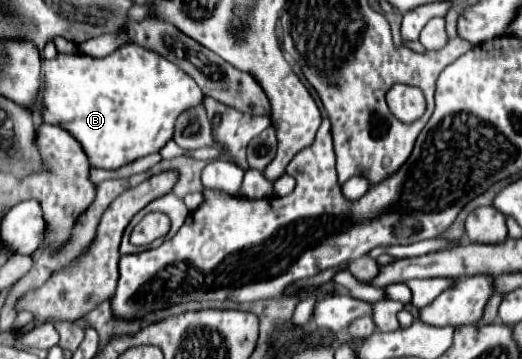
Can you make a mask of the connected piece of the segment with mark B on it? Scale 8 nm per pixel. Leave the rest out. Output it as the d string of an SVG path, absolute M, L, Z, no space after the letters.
M136 44L120 46L106 58L58 54L54 60L44 60L42 78L42 120L70 132L80 142L88 164L104 170L160 152L172 140L180 114L198 106L204 96L190 76Z

